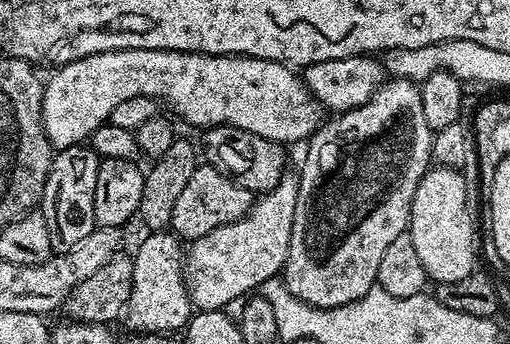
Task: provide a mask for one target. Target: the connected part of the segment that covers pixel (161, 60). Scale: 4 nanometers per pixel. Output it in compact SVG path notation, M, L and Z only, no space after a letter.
M119 49L74 59L59 66L53 73L56 74L44 81L42 123L48 141L56 151L87 142L92 132L111 118L118 103L134 99L137 95L155 97L163 104L165 101L188 125L233 125L242 131L262 135L262 139L279 141L285 147L291 146L291 141L307 142L326 117L324 106L314 99L303 76L282 61L257 57L215 57L209 53L179 53L165 49Z

